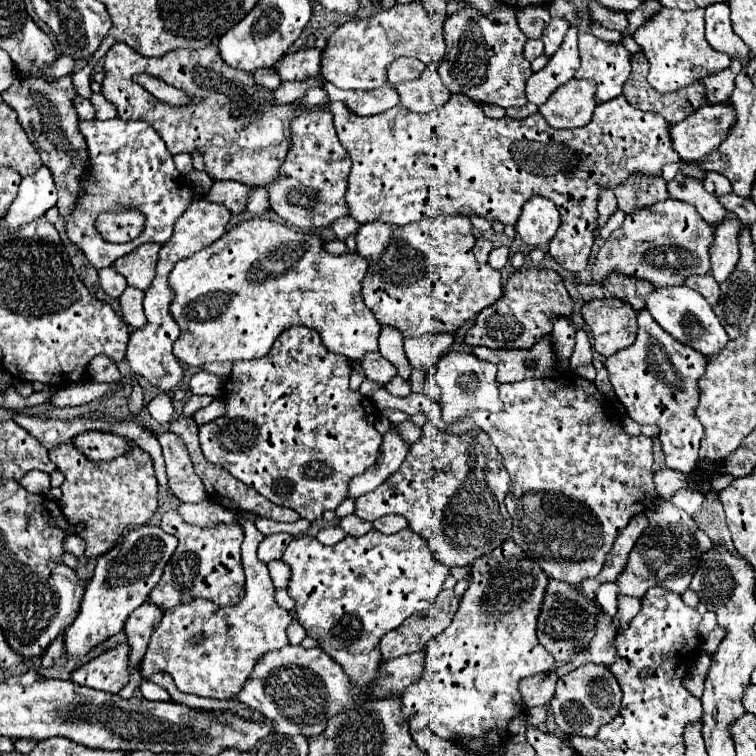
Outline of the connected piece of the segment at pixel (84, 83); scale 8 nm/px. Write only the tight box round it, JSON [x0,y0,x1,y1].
[73,72,93,98]

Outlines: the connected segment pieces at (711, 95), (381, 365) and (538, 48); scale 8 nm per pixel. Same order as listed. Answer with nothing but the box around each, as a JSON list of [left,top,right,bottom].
[[703,68,735,104],[361,352,397,384],[525,40,543,62]]

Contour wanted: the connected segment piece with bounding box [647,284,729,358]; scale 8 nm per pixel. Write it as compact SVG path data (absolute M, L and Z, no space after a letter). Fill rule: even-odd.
M665 286L665 288L655 288L653 294L649 294L647 298L647 310L651 312L651 316L665 328L665 332L669 332L673 338L677 338L679 342L695 348L697 352L713 358L715 354L719 354L719 350L727 344L727 332L721 326L719 318L715 316L711 304L697 294L697 290L689 288L689 286Z

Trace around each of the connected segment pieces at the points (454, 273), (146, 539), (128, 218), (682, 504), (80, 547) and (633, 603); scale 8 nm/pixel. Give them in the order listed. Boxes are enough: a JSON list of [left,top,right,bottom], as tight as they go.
[[357,216,501,338],[65,526,177,660],[97,210,143,242],[673,488,703,516],[65,536,85,558],[615,596,641,628]]

